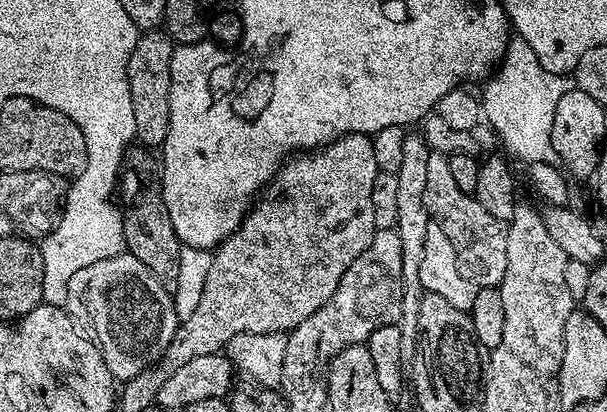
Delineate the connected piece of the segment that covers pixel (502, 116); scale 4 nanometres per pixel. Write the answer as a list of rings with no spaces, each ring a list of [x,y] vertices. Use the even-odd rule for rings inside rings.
[[[514,35],[506,44],[506,54],[502,56],[496,72],[486,83],[480,92],[482,115],[485,124],[490,124],[498,132],[507,149],[505,152],[515,153],[524,163],[549,162],[552,157],[552,115],[556,111],[556,103],[560,103],[560,95],[572,87],[571,82],[563,74],[544,71],[544,67],[540,67],[540,59],[536,59],[536,54],[532,52],[532,47],[528,47],[522,37]]]

